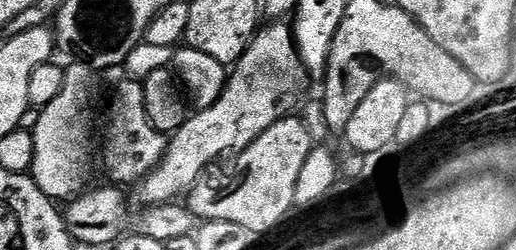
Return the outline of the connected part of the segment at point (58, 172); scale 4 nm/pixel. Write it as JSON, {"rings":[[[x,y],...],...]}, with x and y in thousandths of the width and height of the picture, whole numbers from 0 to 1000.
{"rings":[[[141,248],[136,260],[134,276],[130,268],[124,276],[118,348],[110,356],[95,420],[70,452],[72,500],[62,500],[60,512],[68,568],[60,700],[76,760],[83,760],[83,776],[91,776],[105,808],[132,804],[167,764],[165,716],[172,704],[172,480],[165,460],[172,448],[172,348],[180,336],[184,288],[172,260],[155,248]]]}

